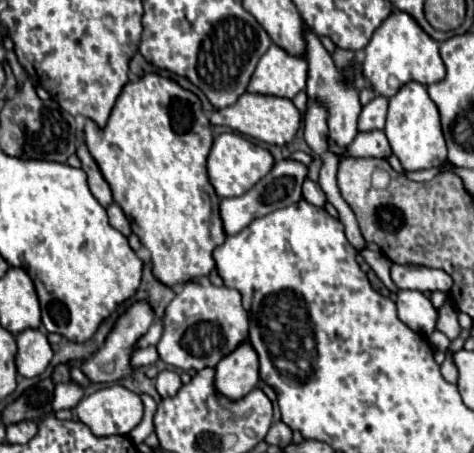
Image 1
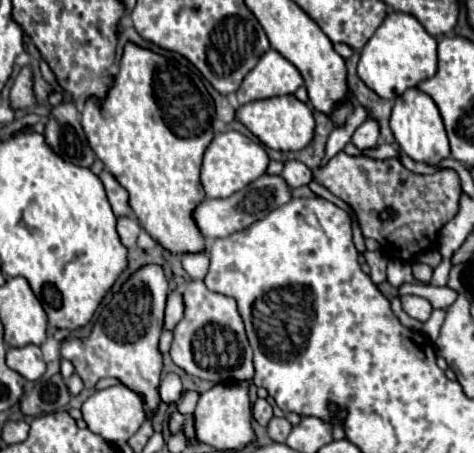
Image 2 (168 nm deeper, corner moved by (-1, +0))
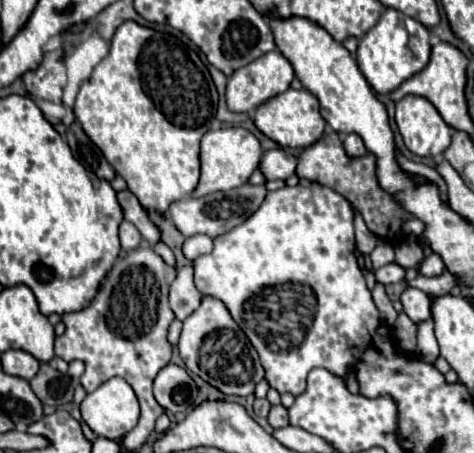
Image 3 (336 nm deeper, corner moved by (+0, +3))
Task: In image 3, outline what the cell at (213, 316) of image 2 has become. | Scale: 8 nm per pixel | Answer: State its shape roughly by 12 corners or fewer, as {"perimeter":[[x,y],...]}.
{"perimeter":[[202,296],[178,352],[190,372],[230,396],[264,378],[226,304]]}

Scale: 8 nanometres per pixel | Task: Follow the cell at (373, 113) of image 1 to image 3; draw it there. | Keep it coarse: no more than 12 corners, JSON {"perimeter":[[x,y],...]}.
{"perimeter":[[358,134],[344,138],[348,156],[364,156],[366,146]]}

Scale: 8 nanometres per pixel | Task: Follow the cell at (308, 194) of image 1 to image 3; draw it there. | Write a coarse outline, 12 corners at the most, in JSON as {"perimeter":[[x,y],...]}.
{"perimeter":[[282,148],[262,156],[260,170],[268,180],[296,174],[296,158]]}

